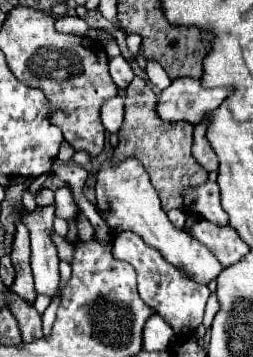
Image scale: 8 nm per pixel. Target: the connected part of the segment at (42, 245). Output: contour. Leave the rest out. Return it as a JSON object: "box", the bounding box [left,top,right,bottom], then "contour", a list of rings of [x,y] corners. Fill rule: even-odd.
{"box":[21,207,59,299],"contour":[[[37,207],[33,213],[23,209],[21,221],[31,233],[31,267],[35,277],[35,291],[51,299],[59,293],[59,257],[51,241],[55,207]]]}

